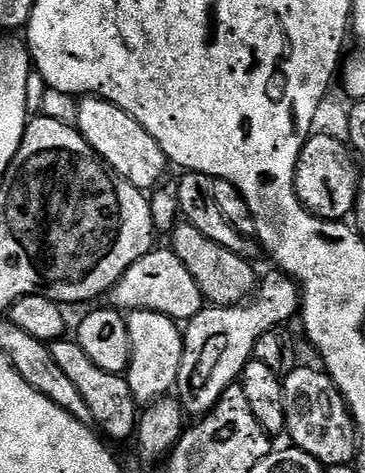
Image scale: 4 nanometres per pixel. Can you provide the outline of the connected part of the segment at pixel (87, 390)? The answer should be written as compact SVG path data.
M74 338L53 341L50 344L50 353L52 358L56 358L56 366L60 366L60 370L64 370L64 374L68 374L68 378L76 385L76 390L80 390L80 398L84 398L88 410L92 410L93 427L107 441L126 440L129 436L131 439L138 426L140 406L132 398L132 390L125 375L100 370L100 366L96 366L96 362L92 362L92 358L84 354L84 350Z

